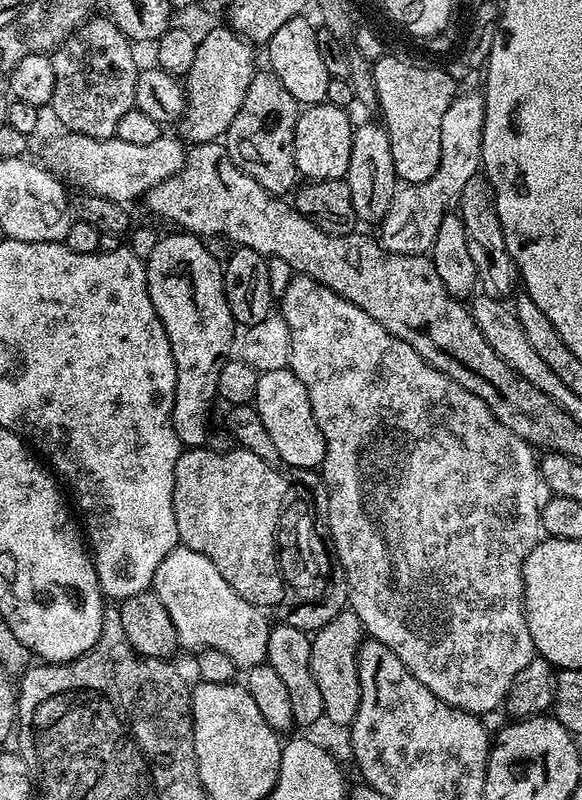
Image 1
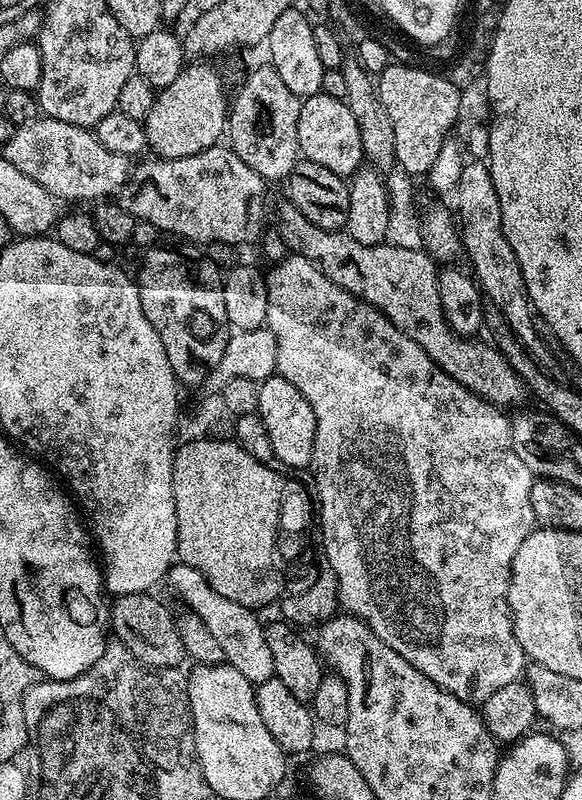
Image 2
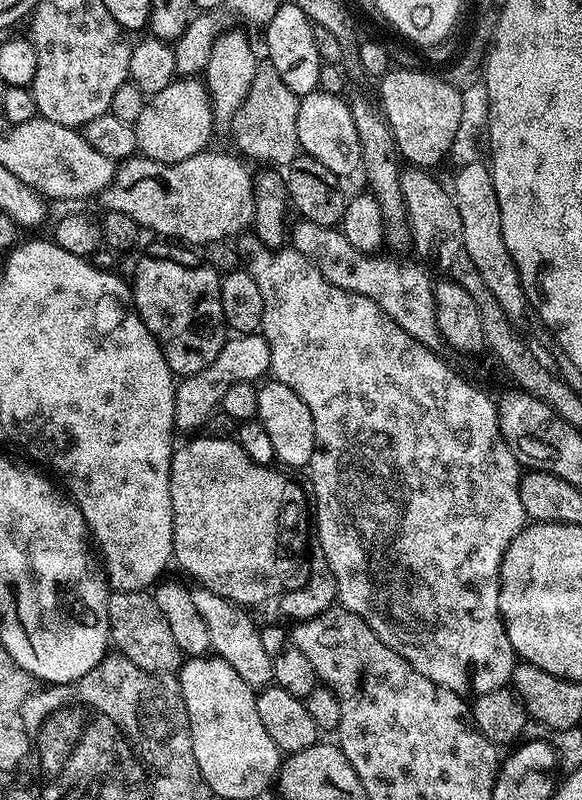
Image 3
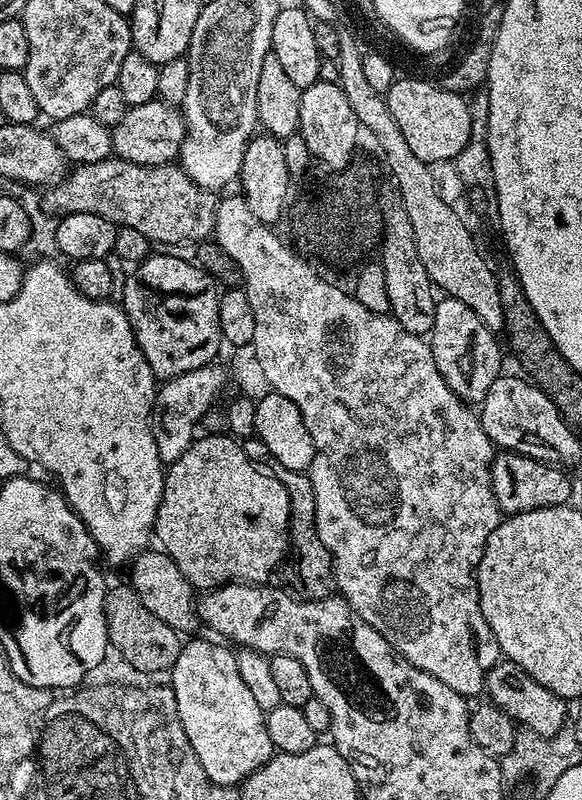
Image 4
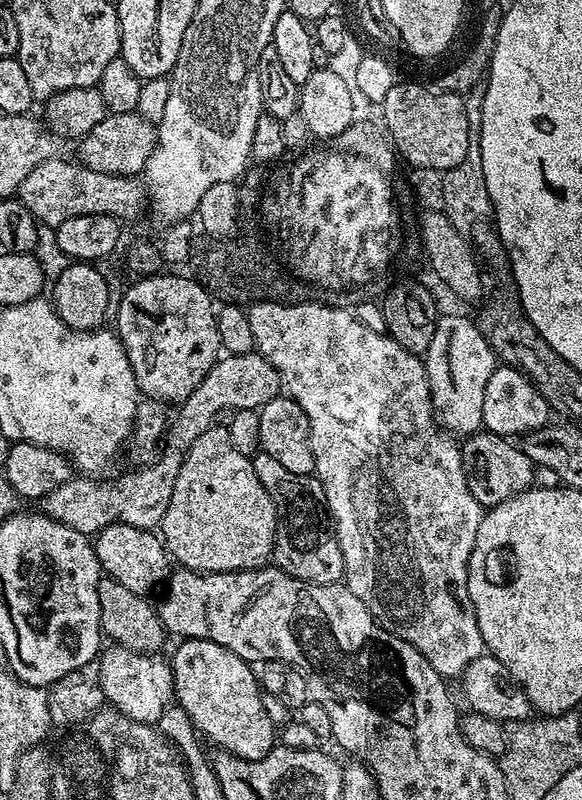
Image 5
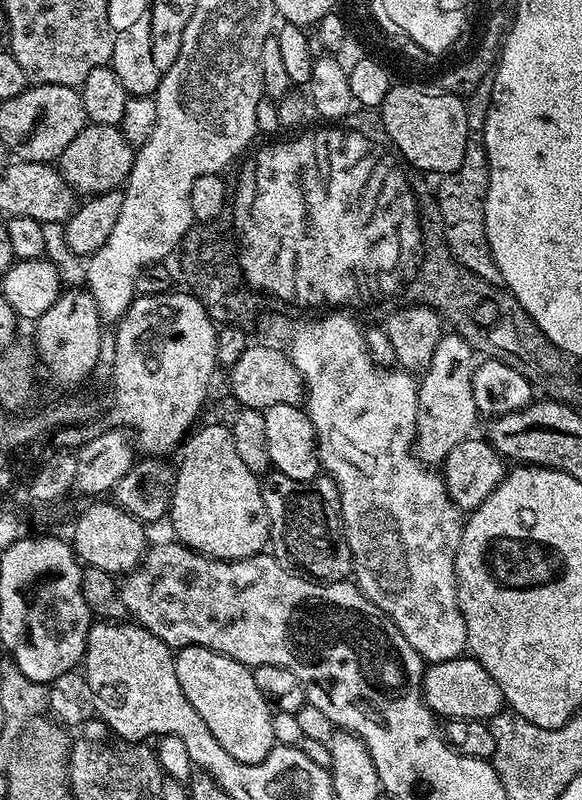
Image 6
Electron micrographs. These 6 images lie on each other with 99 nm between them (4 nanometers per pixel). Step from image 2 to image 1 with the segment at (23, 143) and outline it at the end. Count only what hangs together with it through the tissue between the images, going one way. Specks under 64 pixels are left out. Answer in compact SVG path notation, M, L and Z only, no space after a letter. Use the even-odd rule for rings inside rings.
M67 130L59 134L61 136L54 137L45 146L43 166L65 185L80 188L76 190L81 193L110 198L123 205L139 196L140 199L147 197L148 191L158 186L158 182L166 182L166 178L178 174L186 157L185 145L175 135L172 137L162 134L158 142L149 142L147 146L133 146L130 142L115 138L90 138L86 134Z

